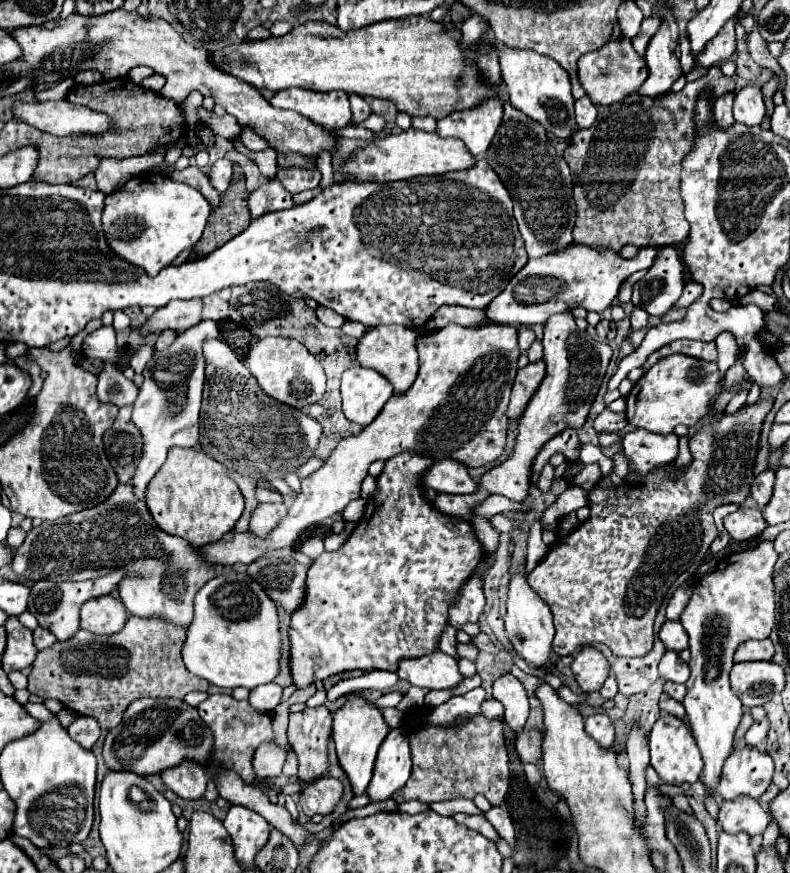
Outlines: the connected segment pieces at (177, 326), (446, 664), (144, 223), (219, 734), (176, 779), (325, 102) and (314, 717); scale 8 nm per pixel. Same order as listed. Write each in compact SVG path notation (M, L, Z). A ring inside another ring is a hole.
M189 299L189 301L173 301L165 307L157 309L151 317L139 325L139 335L145 339L151 333L161 333L165 329L173 331L185 331L191 325L197 325L201 321L201 299Z
M439 649L417 659L401 659L397 675L399 679L425 689L451 689L461 681L457 659Z
M143 173L105 197L101 223L113 253L155 277L163 267L171 265L181 251L201 239L209 213L211 207L197 189L177 183L167 175Z
M211 695L197 707L203 723L213 733L213 751L207 757L207 771L209 779L215 781L215 773L233 769L247 785L253 785L257 775L251 767L251 759L255 753L255 747L259 743L275 743L275 733L271 725L271 715L267 711L255 711L249 701L235 701L231 695Z
M183 759L177 767L161 773L163 783L181 799L201 799L207 787L207 775L201 763Z
M291 87L291 89L275 93L271 99L271 105L279 109L297 111L303 117L311 119L313 123L329 131L347 127L351 123L349 97L343 91L317 93L317 91Z
M319 705L315 709L305 707L301 713L291 713L287 735L289 735L289 743L299 759L299 779L309 785L315 779L325 777L329 773L327 745L331 739L331 713L329 713L329 709L325 705Z

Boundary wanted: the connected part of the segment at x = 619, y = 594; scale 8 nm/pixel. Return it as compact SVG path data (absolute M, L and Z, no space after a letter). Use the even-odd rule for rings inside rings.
M761 397L757 403L741 407L733 415L715 415L717 423L705 425L691 437L689 451L693 461L681 469L675 469L671 463L651 471L641 481L629 481L627 457L621 451L611 457L613 471L587 493L589 519L555 541L543 561L529 573L529 585L549 603L555 617L555 655L573 655L579 647L599 643L607 645L615 657L643 657L653 649L653 621L667 589L683 571L705 557L717 537L715 523L711 521L713 509L727 503L743 505L751 493L761 427L771 407L773 399Z

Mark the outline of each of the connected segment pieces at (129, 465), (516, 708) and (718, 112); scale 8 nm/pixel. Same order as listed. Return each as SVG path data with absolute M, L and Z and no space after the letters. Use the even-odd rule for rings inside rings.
M131 405L121 407L115 423L103 435L107 457L121 483L127 483L133 477L135 465L141 459L141 435L131 423L131 409Z
M505 673L493 683L493 697L505 707L505 723L513 731L521 731L529 717L529 695L519 679Z
M727 93L726 95L717 98L714 103L715 119L717 119L717 123L719 123L721 127L729 127L729 125L735 123L733 111L731 111L733 99L735 99L735 93Z

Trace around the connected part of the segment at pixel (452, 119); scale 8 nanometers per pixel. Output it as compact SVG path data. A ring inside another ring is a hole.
M495 97L475 109L455 111L439 119L437 133L441 137L461 139L467 145L467 149L475 157L479 157L491 145L491 139L501 123L501 117L503 117L503 105L501 105L501 99Z

